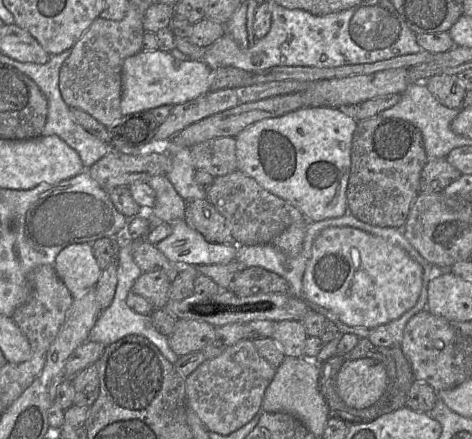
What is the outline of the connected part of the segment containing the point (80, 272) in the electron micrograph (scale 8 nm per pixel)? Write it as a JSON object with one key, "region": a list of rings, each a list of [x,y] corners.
{"region":[[[91,243],[72,244],[57,255],[54,267],[73,297],[96,286],[102,270],[93,254]]]}

